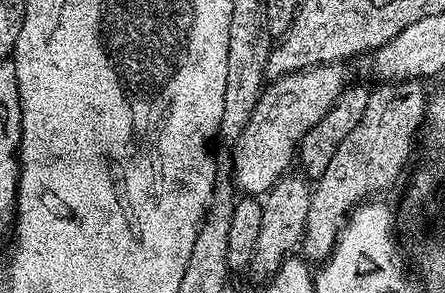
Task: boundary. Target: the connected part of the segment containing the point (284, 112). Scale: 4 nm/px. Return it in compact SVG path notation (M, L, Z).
M329 64L326 66L311 66L305 70L299 70L293 74L281 74L278 78L273 78L265 85L260 93L258 104L251 107L250 124L242 125L242 136L234 138L236 147L232 150L232 171L231 177L235 185L244 189L243 193L248 196L263 196L268 189L279 180L284 173L289 171L291 162L298 154L300 141L326 116L326 112L340 99L341 94L346 89L344 82L344 66L340 64Z

